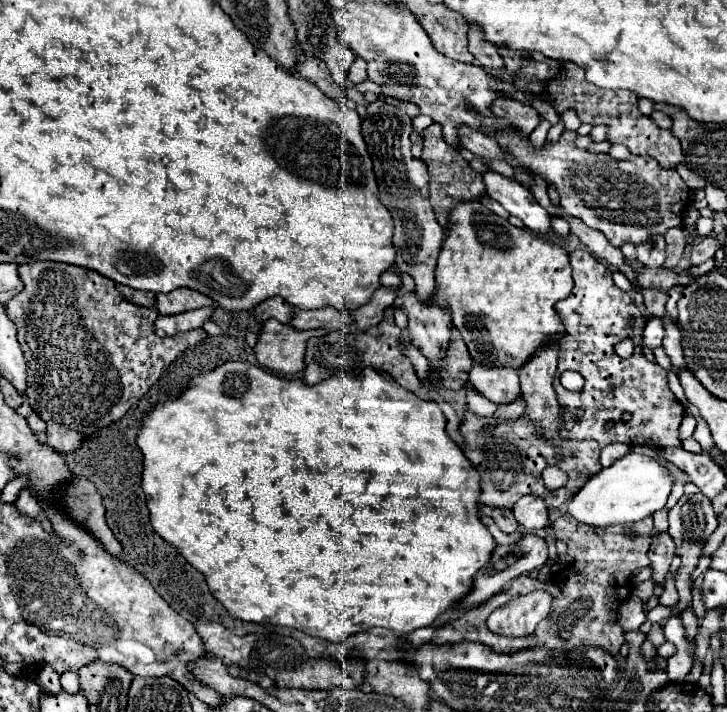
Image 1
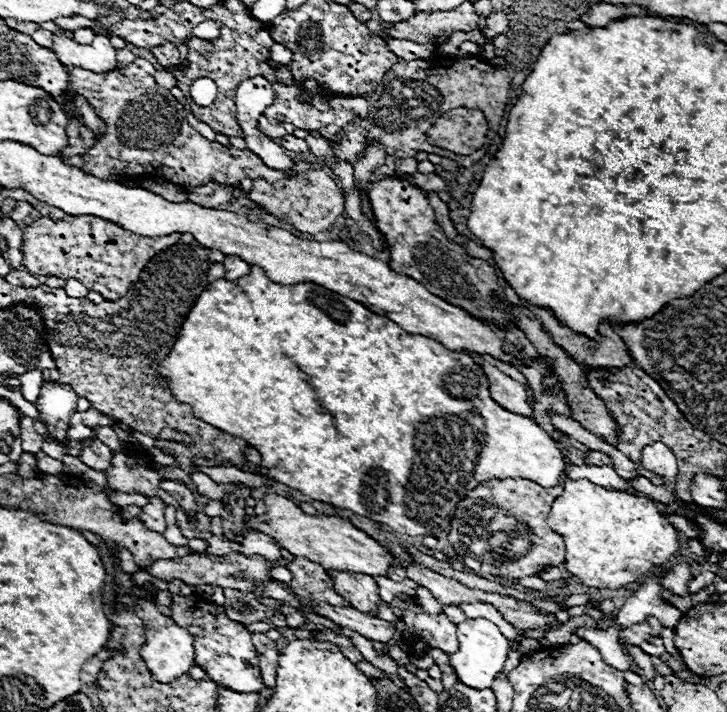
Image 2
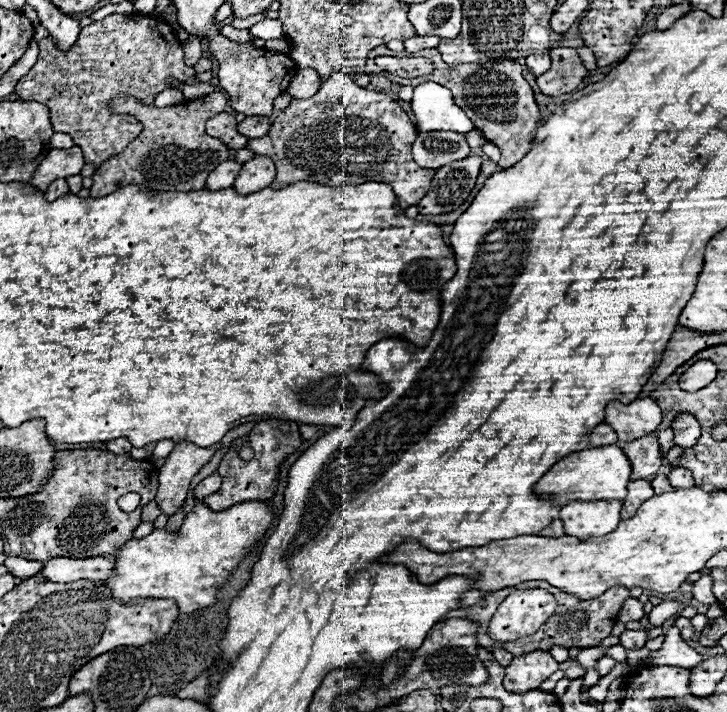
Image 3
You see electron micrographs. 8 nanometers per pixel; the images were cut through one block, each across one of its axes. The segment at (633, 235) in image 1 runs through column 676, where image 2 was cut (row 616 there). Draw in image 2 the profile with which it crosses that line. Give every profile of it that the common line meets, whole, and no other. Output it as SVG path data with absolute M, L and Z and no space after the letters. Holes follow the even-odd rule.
M200 594L190 596L174 596L172 598L174 622L184 626L196 638L196 664L204 668L204 672L220 686L236 690L236 692L260 692L264 688L260 668L258 668L258 652L252 644L252 634L238 622L232 622L222 606L208 602Z

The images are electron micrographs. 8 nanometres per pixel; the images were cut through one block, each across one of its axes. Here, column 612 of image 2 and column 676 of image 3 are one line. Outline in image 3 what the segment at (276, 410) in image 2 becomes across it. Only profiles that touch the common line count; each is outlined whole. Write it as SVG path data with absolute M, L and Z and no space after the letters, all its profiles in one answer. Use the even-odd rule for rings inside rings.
M676 468L676 470L672 470L672 474L670 474L670 484L672 484L674 488L692 488L692 486L694 486L694 478L692 478L690 470L686 470L686 468Z

